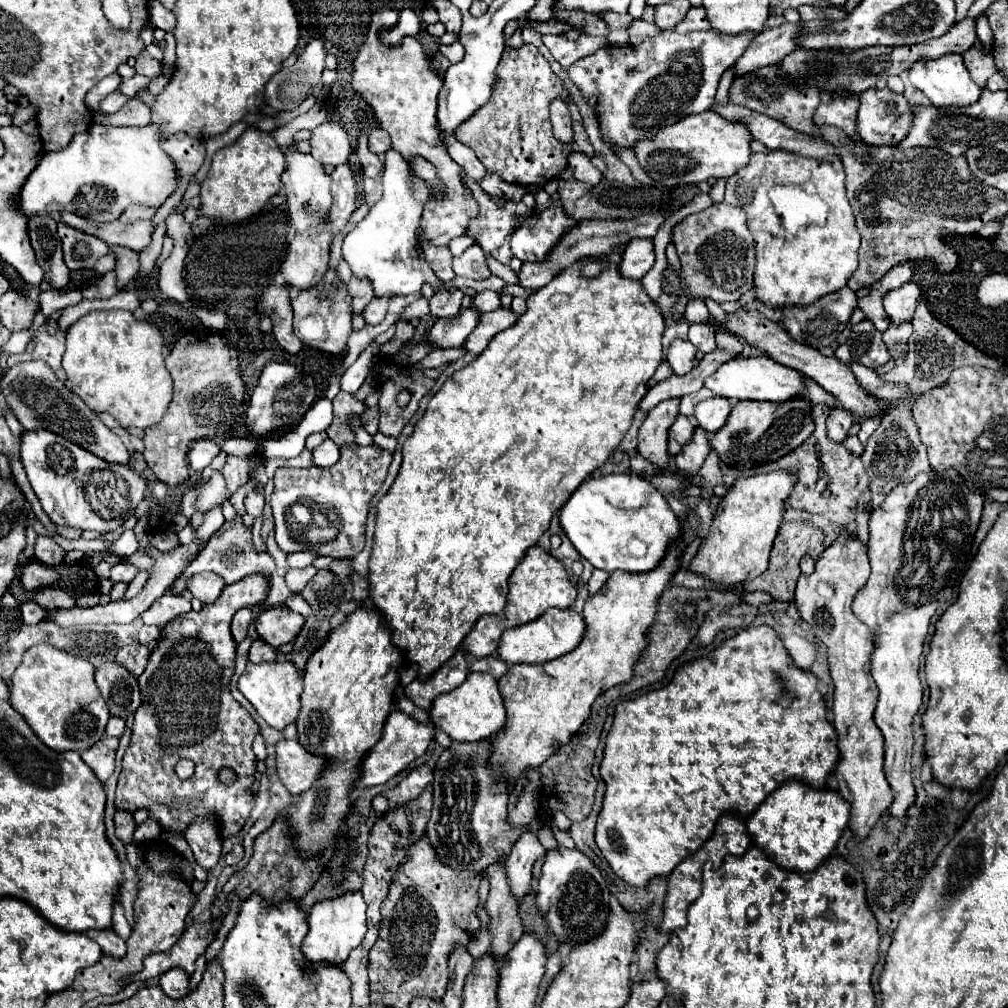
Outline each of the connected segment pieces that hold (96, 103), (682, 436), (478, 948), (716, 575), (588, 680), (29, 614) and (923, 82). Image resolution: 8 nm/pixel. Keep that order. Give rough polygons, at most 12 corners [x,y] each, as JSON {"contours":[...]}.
{"contours":[[[118,74],[100,80],[86,94],[90,112],[100,110],[108,94],[116,92],[122,78]],[[678,414],[668,432],[668,452],[676,456],[692,438],[696,418]],[[484,908],[478,910],[480,930],[468,942],[468,952],[474,958],[490,948],[488,930],[490,916]],[[796,470],[736,478],[690,570],[738,586],[768,568]],[[688,532],[648,574],[610,574],[586,634],[498,680],[490,764],[514,782],[578,732],[598,694],[632,678]],[[36,602],[22,604],[22,618],[26,624],[44,620],[46,610]],[[960,54],[920,60],[910,82],[936,108],[980,98]]]}

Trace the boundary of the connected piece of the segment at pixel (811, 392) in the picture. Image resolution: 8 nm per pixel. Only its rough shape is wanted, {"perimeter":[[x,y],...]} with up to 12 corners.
{"perimeter":[[805,377],[807,396],[813,405],[833,409],[837,400],[811,378]]}

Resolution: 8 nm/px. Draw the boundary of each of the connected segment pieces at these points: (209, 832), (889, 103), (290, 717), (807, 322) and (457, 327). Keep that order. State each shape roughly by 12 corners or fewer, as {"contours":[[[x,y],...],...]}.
{"contours":[[[196,818],[186,842],[200,868],[218,864],[222,842],[214,818]],[[890,88],[860,94],[858,136],[870,146],[900,144],[912,106]],[[248,662],[238,690],[272,728],[300,712],[292,662]],[[850,288],[784,310],[800,344],[832,346],[856,306]],[[468,306],[436,318],[426,344],[440,350],[464,346],[480,314]]]}

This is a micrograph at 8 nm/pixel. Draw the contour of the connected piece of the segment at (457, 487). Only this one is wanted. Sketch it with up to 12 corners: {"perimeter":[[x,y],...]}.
{"perimeter":[[578,260],[454,372],[378,504],[420,678],[618,448],[664,358]]}

